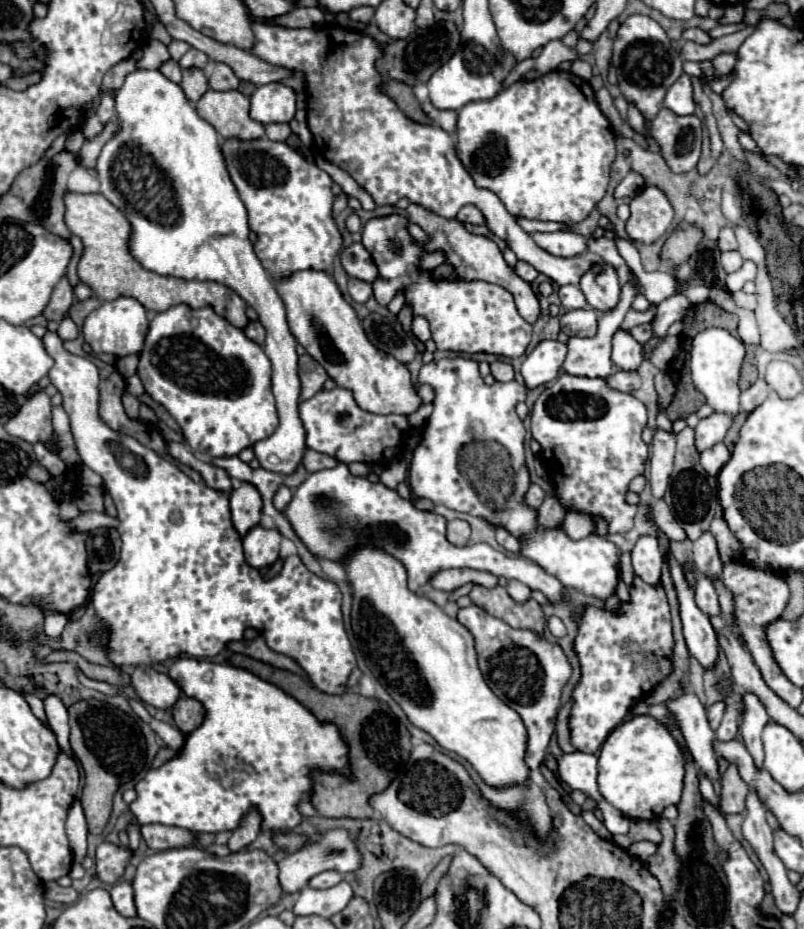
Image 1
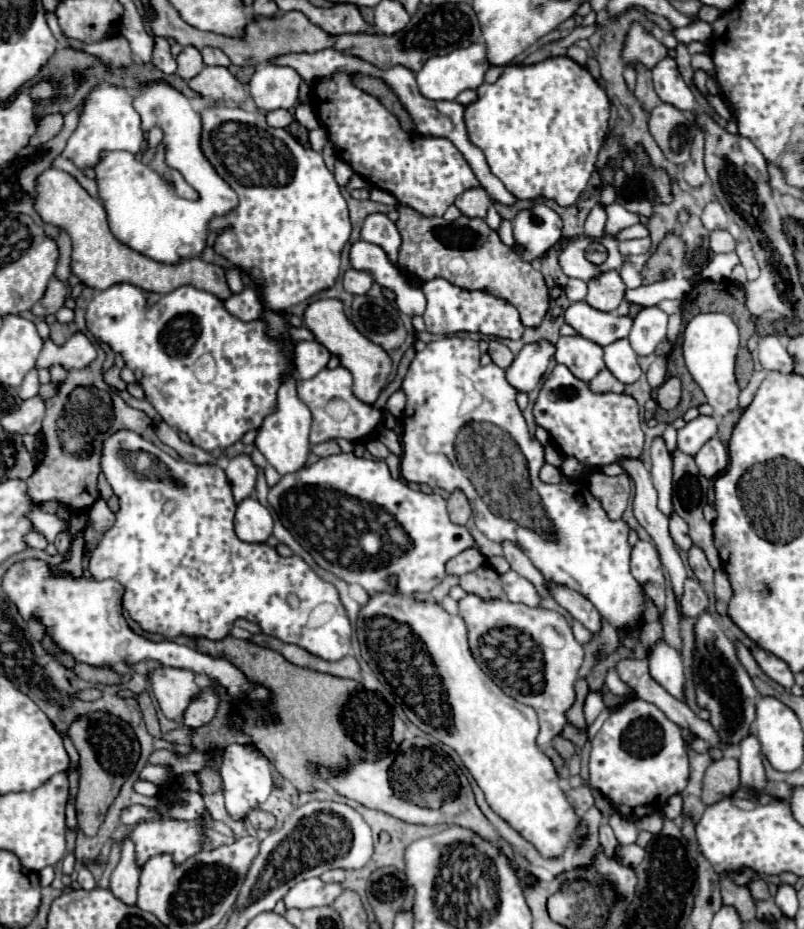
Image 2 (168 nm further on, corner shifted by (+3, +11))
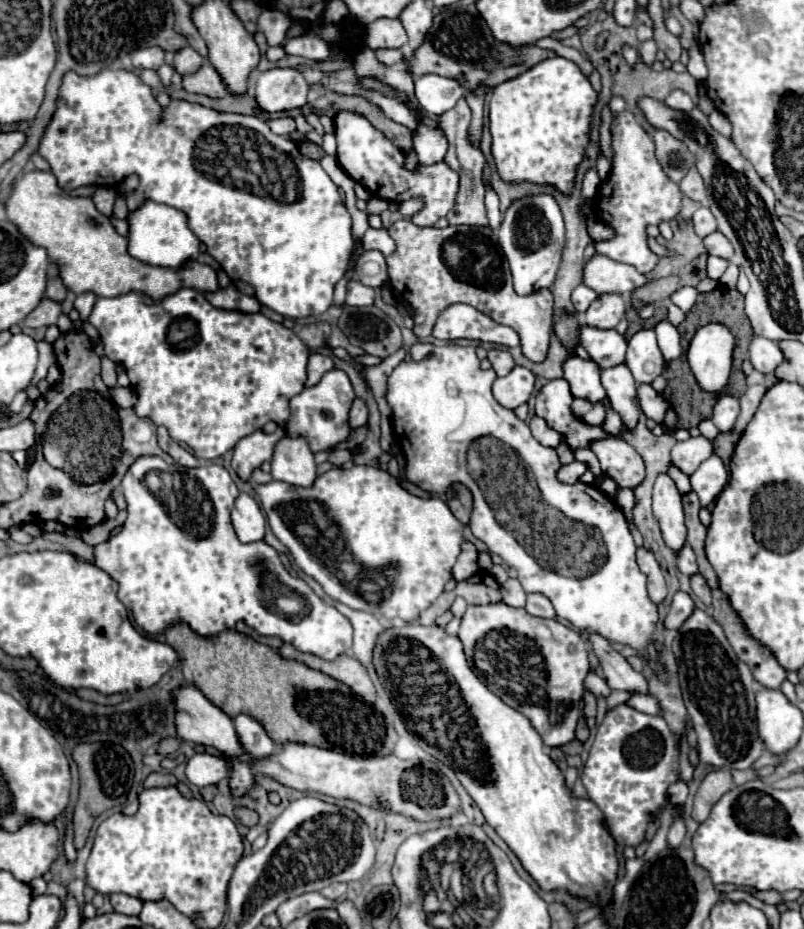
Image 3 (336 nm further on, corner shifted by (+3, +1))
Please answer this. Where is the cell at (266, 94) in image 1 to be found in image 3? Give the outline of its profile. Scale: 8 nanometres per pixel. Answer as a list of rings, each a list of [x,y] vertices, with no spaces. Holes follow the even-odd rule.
[[[273,68],[261,72],[255,88],[255,100],[263,112],[275,114],[305,106],[307,92],[309,86],[299,70]]]

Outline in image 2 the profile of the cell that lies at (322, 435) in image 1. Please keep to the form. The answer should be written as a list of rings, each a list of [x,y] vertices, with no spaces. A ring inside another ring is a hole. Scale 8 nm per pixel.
[[[337,366],[333,370],[323,368],[317,376],[311,380],[297,380],[297,394],[299,400],[311,410],[313,414],[313,426],[311,426],[311,444],[319,444],[331,438],[347,438],[351,442],[357,440],[369,440],[377,434],[381,424],[381,412],[375,410],[369,404],[359,402],[353,392],[353,378],[351,372],[343,366]]]

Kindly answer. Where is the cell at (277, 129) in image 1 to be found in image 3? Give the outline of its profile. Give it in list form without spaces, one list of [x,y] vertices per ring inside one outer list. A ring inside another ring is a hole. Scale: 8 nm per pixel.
[[[289,116],[271,118],[267,124],[269,124],[269,128],[271,128],[275,134],[291,134],[291,132],[295,130],[295,122],[293,122],[293,118],[289,118]]]

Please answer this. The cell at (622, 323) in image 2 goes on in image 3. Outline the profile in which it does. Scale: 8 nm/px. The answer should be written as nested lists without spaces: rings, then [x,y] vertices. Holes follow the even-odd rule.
[[[583,326],[579,328],[579,342],[601,368],[611,368],[619,362],[625,362],[627,340],[617,330],[599,330]]]

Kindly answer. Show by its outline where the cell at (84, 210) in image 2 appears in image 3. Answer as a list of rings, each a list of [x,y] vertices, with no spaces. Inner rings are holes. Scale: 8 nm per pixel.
[[[27,172],[21,180],[15,182],[13,192],[7,200],[5,206],[7,218],[17,224],[17,228],[35,244],[47,250],[49,258],[53,262],[59,264],[59,274],[63,284],[73,290],[75,294],[83,294],[83,292],[93,292],[95,296],[121,296],[127,292],[143,292],[153,300],[161,300],[169,294],[175,294],[179,288],[193,288],[197,292],[215,292],[219,290],[217,286],[217,274],[213,268],[199,264],[197,260],[189,260],[185,268],[157,268],[157,266],[149,266],[145,262],[135,260],[133,256],[129,256],[127,252],[127,238],[117,234],[115,228],[111,226],[109,218],[103,216],[91,198],[81,198],[81,196],[71,196],[65,190],[59,188],[59,184],[55,182],[55,176],[51,172]]]

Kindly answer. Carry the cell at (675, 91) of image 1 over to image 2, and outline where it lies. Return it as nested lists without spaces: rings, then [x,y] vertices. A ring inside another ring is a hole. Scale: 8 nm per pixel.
[[[667,56],[653,68],[653,84],[663,102],[685,112],[695,110],[695,96],[681,78],[673,58]]]

